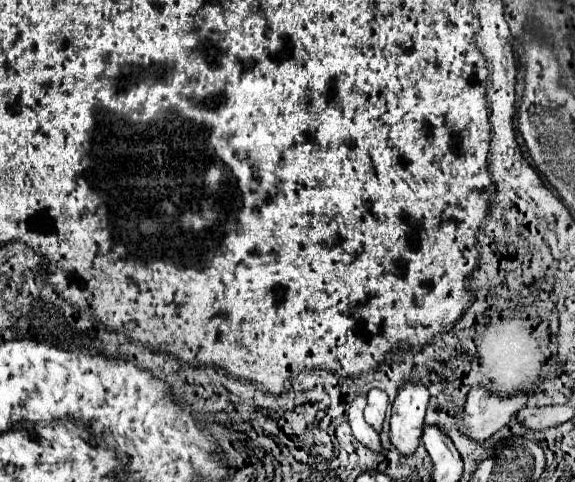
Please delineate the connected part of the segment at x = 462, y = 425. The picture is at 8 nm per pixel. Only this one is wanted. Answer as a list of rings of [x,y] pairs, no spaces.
[[[475,387],[467,393],[463,413],[457,417],[457,429],[465,437],[483,443],[505,427],[511,415],[527,405],[527,399],[529,393],[499,397],[487,393],[485,387]]]

